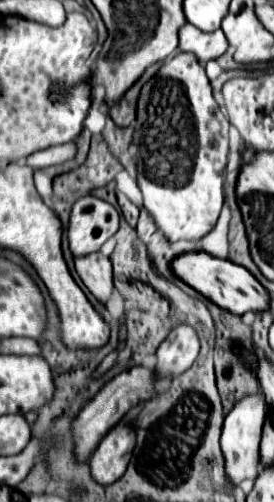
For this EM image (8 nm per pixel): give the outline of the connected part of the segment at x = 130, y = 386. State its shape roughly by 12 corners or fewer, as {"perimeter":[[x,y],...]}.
{"perimeter":[[152,369],[108,381],[72,425],[76,457],[138,403],[156,395]]}

